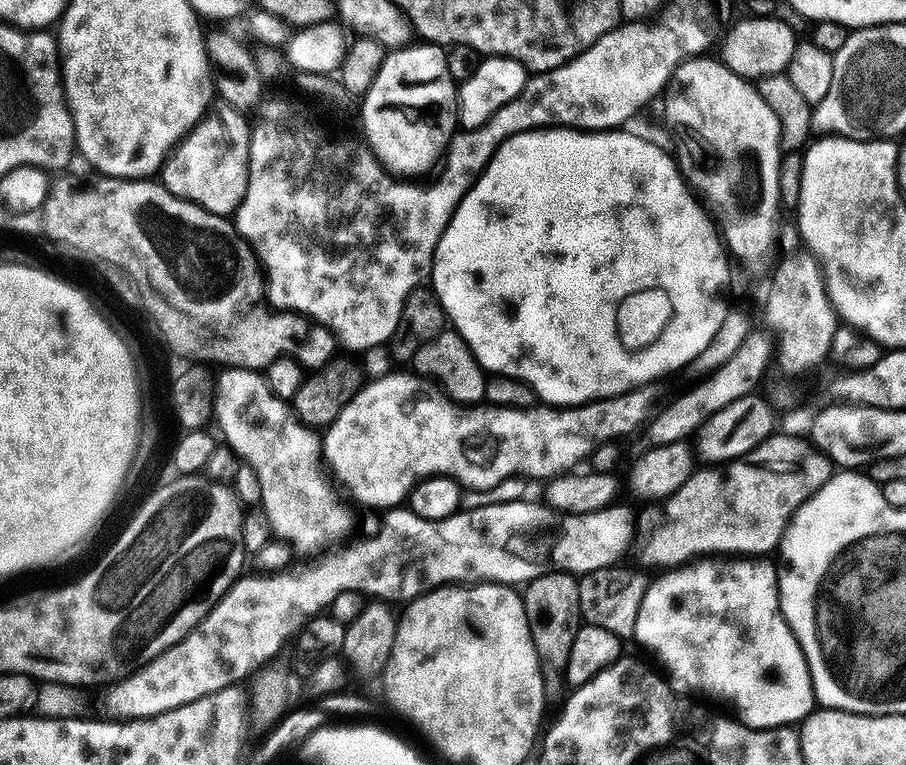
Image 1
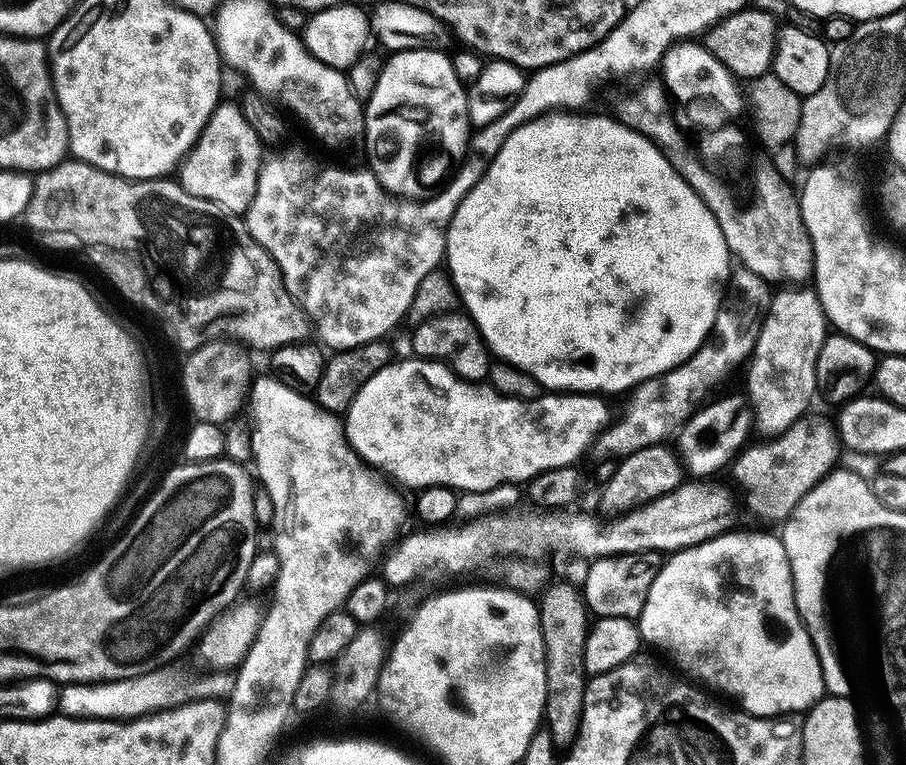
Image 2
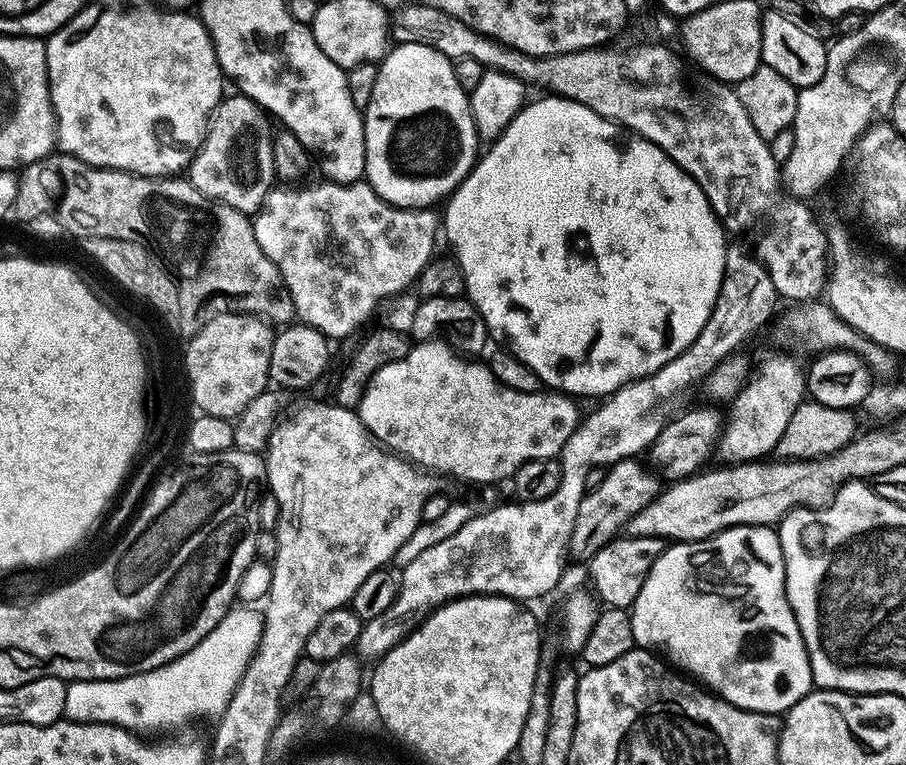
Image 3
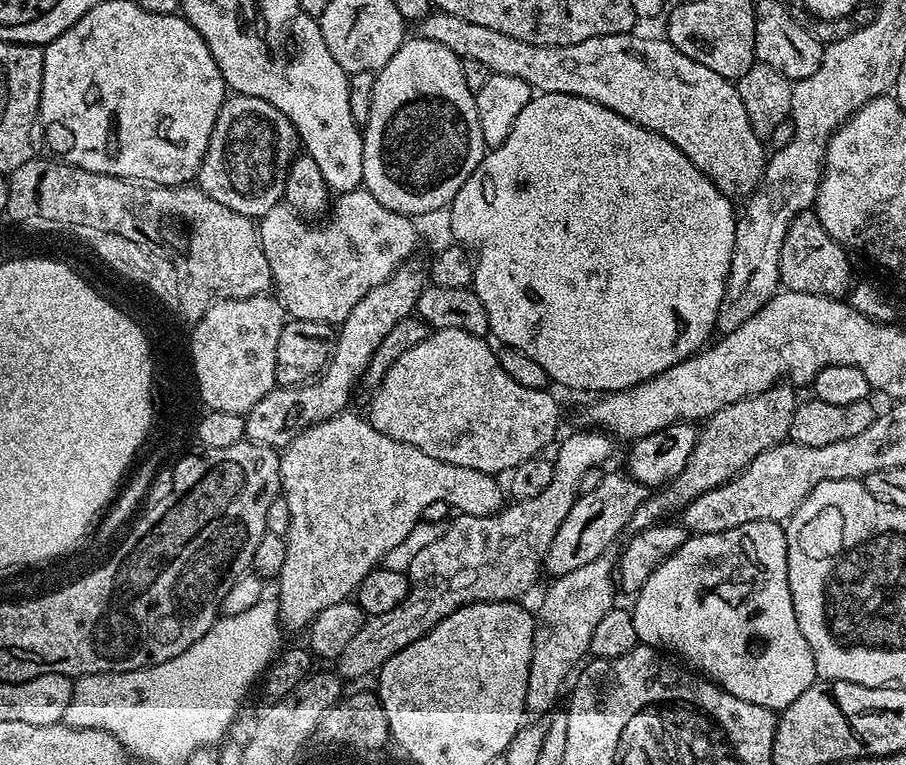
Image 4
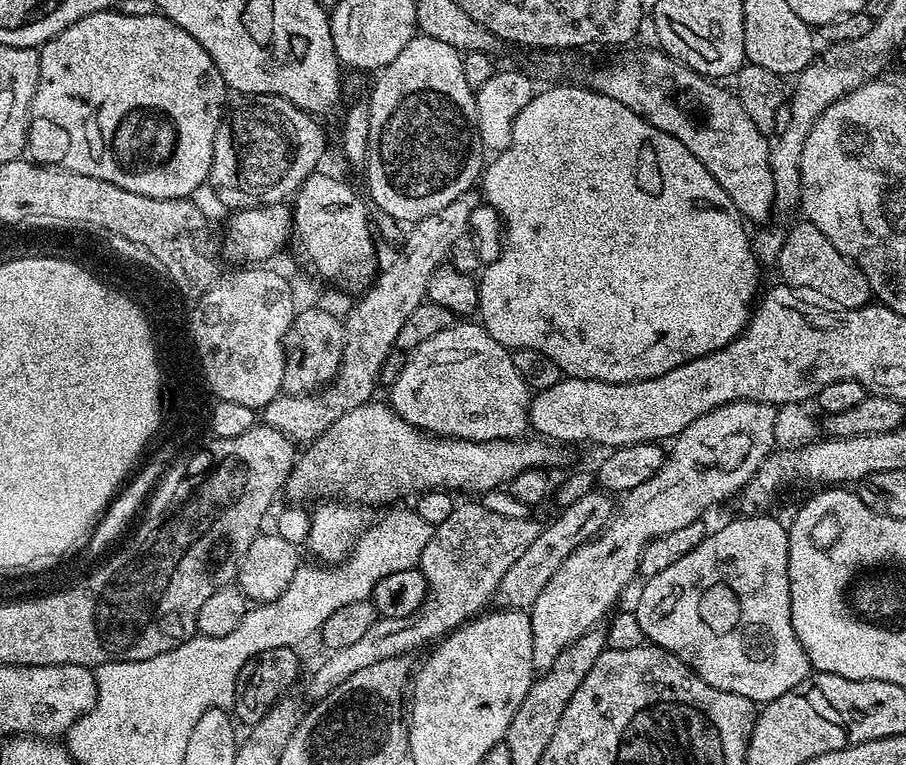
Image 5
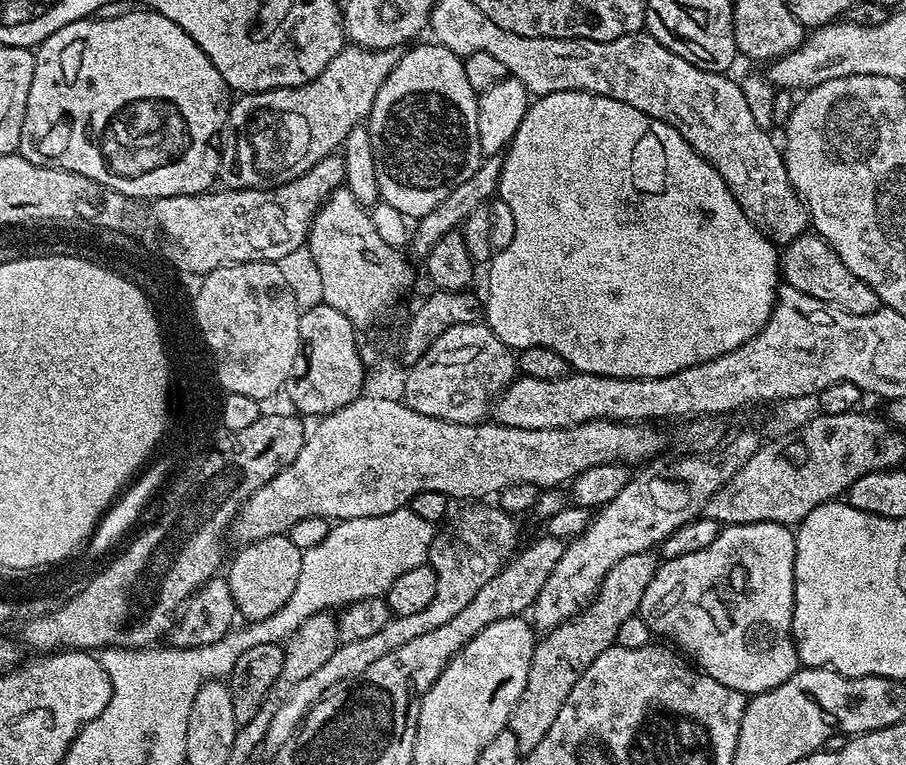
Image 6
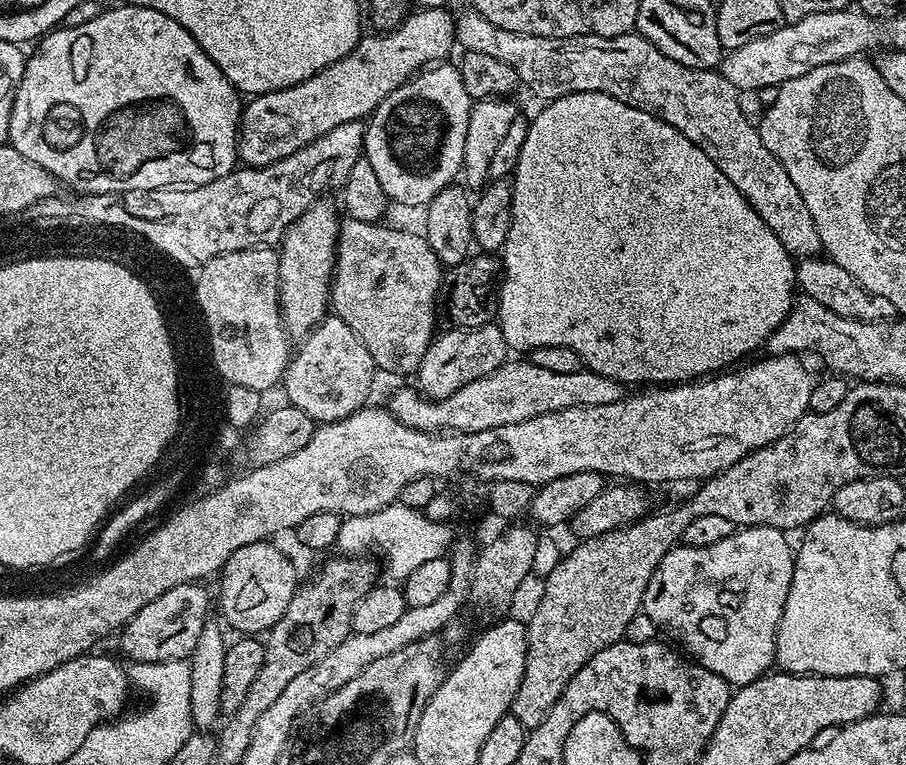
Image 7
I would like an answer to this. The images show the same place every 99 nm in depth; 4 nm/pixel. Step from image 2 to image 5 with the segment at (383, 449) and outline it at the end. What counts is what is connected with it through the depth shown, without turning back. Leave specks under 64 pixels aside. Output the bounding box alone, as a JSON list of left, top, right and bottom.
[390,322,530,440]

